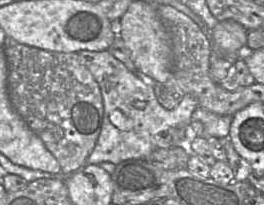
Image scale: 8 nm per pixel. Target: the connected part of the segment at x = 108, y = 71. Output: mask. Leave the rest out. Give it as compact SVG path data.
M82 50L77 54L98 83L104 107L101 131L86 164L110 162L118 165L129 159L148 160L157 148L152 136L167 129L185 129L191 122L201 122L209 136L222 138L229 135L233 116L217 115L198 107L197 99L191 94L184 94L175 109L167 110L158 102L153 87L130 72L108 50Z

